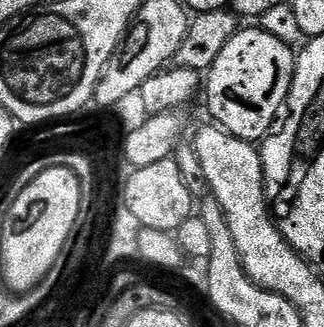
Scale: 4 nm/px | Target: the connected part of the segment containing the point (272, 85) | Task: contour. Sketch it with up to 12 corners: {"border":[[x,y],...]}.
{"border":[[239,28],[204,77],[215,122],[258,143],[275,128],[296,53]]}

